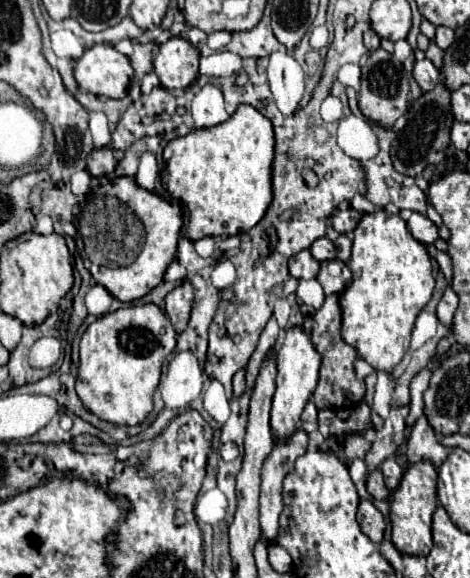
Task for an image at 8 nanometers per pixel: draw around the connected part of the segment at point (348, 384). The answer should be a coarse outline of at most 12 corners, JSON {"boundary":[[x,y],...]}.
{"boundary":[[339,296],[313,316],[313,344],[323,356],[317,408],[351,408],[365,384],[357,352],[341,338]]}

